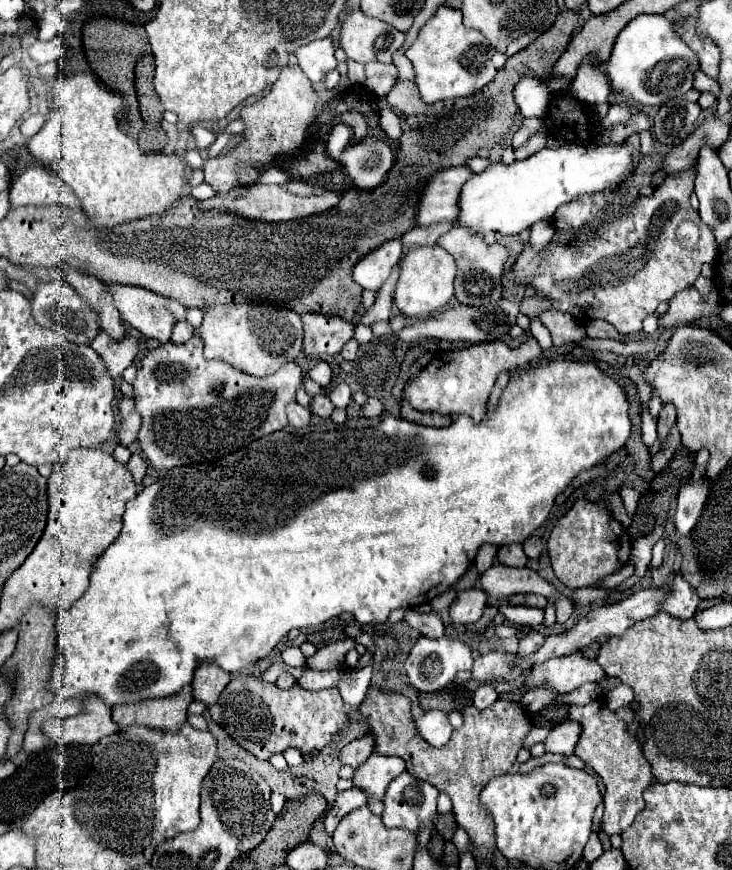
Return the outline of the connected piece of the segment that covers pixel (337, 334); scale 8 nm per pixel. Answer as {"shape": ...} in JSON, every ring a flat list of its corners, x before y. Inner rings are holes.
{"shape":[[304,313,304,343,302,351,308,357,336,355,344,347,348,339,354,335,354,325,336,317,336,315,320,315,320,313]]}

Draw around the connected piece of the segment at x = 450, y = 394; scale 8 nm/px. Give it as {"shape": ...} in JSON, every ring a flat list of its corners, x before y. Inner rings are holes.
{"shape":[[528,337,520,347,508,347,504,341,486,341,458,351,440,351,422,373,408,385,406,397,418,411,436,411,442,415,470,415,476,423,484,419,486,401,502,371,522,367,534,357,540,357,542,349,534,337]]}

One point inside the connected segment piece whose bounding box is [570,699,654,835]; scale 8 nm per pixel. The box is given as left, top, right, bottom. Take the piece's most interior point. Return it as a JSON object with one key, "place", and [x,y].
{"place":[616,757]}

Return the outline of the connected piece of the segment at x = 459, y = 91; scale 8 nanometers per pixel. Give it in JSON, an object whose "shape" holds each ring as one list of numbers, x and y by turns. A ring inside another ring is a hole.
{"shape":[[440,5,436,15,418,31,416,41,408,47,406,57,414,67,414,79,422,101,436,103,444,99,468,97,488,85,496,69,492,65,492,55,496,49,486,41,486,37,476,29,466,29,462,23,462,11,448,5]]}

